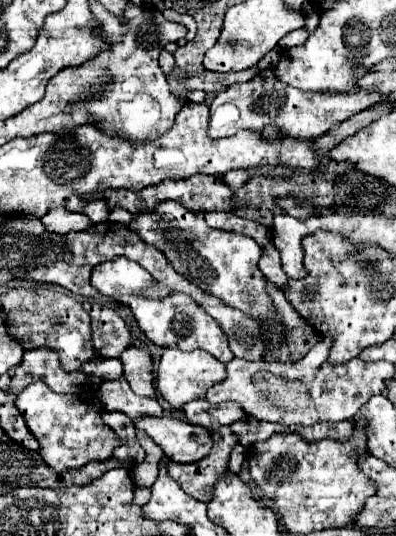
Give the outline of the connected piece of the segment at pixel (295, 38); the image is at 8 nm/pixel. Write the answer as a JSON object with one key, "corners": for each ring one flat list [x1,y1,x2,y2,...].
{"corners":[[302,27,302,29,298,29,298,31,294,31,294,33,288,33,284,39,282,39,282,43,280,43,280,47,284,47,284,49,290,49,290,47,294,47,294,45,300,45,300,43,304,43,306,39,308,39,308,31]]}

